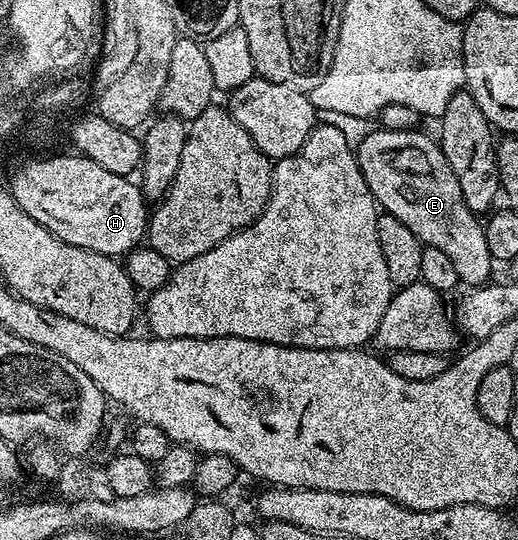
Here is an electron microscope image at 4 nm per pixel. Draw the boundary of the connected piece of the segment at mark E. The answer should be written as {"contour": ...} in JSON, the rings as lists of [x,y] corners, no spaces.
{"contour":[[[375,128],[375,133],[370,133],[362,142],[357,142],[356,156],[358,166],[364,175],[364,179],[368,183],[368,187],[372,191],[374,200],[378,202],[382,213],[391,213],[396,219],[400,219],[400,223],[404,223],[404,227],[408,227],[408,231],[412,231],[412,235],[416,235],[423,246],[431,245],[432,247],[440,247],[440,251],[444,251],[444,255],[448,255],[448,259],[452,259],[452,263],[456,263],[456,271],[458,272],[458,280],[463,286],[477,287],[483,283],[489,282],[490,268],[496,265],[493,257],[488,251],[488,239],[486,238],[486,230],[483,222],[474,214],[474,212],[464,203],[464,195],[460,191],[460,183],[456,179],[456,175],[452,175],[452,167],[448,167],[448,159],[444,159],[444,151],[441,144],[437,140],[434,141],[428,134],[422,133],[418,129],[409,129],[408,131],[392,131],[391,129]]]}

